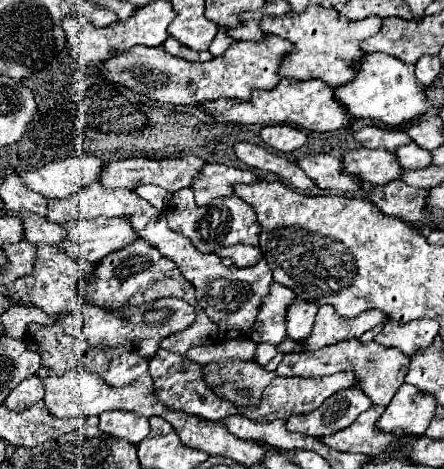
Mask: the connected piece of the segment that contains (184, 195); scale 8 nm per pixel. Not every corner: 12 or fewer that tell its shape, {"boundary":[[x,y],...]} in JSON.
{"boundary":[[181,188],[165,210],[171,230],[201,252],[259,244],[253,208],[241,198],[193,202]]}

